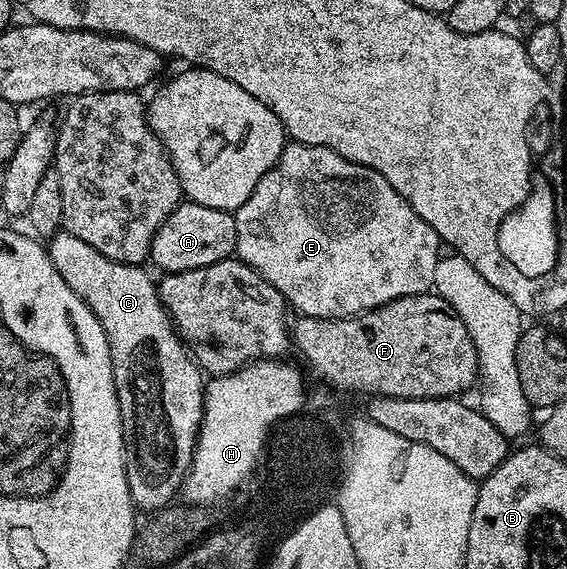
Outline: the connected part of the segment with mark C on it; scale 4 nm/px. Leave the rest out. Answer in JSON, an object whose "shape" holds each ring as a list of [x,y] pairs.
{"shape":[[[64,229],[48,239],[48,253],[56,272],[64,276],[64,284],[68,284],[68,288],[72,288],[72,292],[76,292],[76,296],[80,296],[80,300],[92,308],[96,320],[100,320],[100,328],[104,328],[112,356],[112,376],[122,417],[128,492],[139,511],[161,511],[175,501],[181,491],[182,481],[186,479],[194,462],[194,445],[198,442],[198,429],[202,426],[206,395],[204,371],[191,358],[189,350],[179,338],[174,323],[162,306],[155,279],[150,279],[142,266],[108,260],[108,256],[96,252],[96,248],[84,244],[84,240],[72,236],[72,232]]]}

